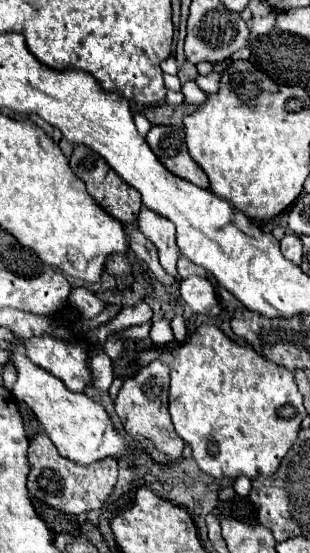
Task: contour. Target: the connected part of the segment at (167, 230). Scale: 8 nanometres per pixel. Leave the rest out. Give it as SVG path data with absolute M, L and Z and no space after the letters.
M142 206L136 224L138 224L138 230L158 248L158 258L160 258L162 268L176 280L176 284L180 284L182 278L176 270L180 250L176 248L174 224L168 218L162 218L160 214L148 210L146 206Z

